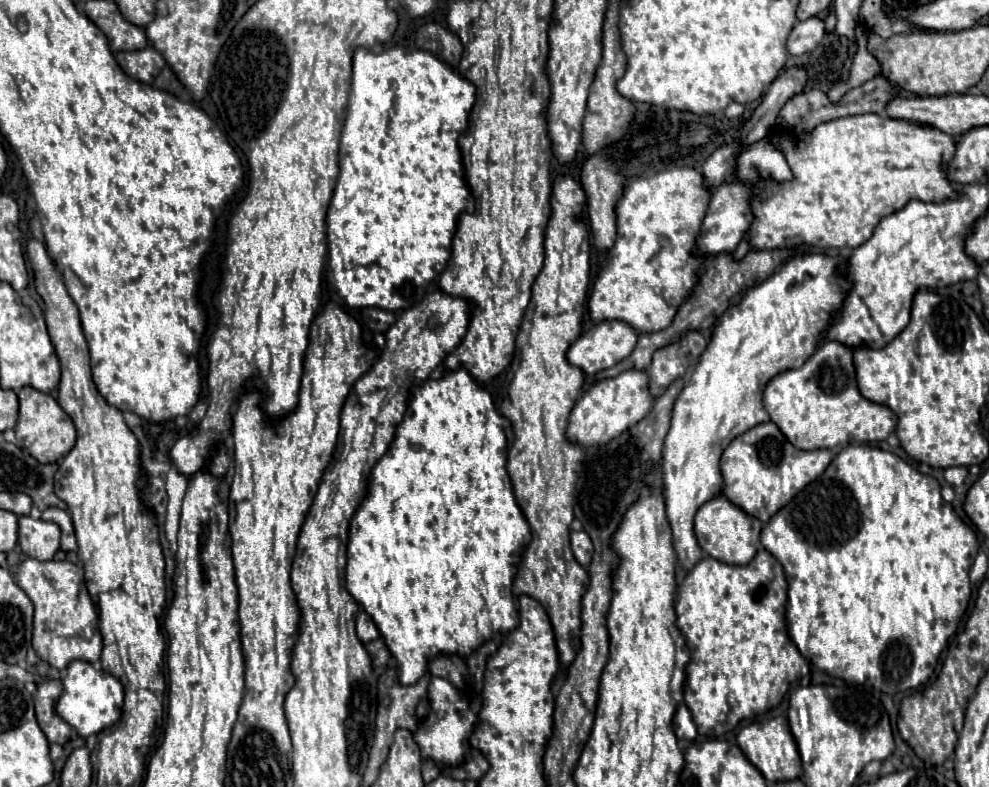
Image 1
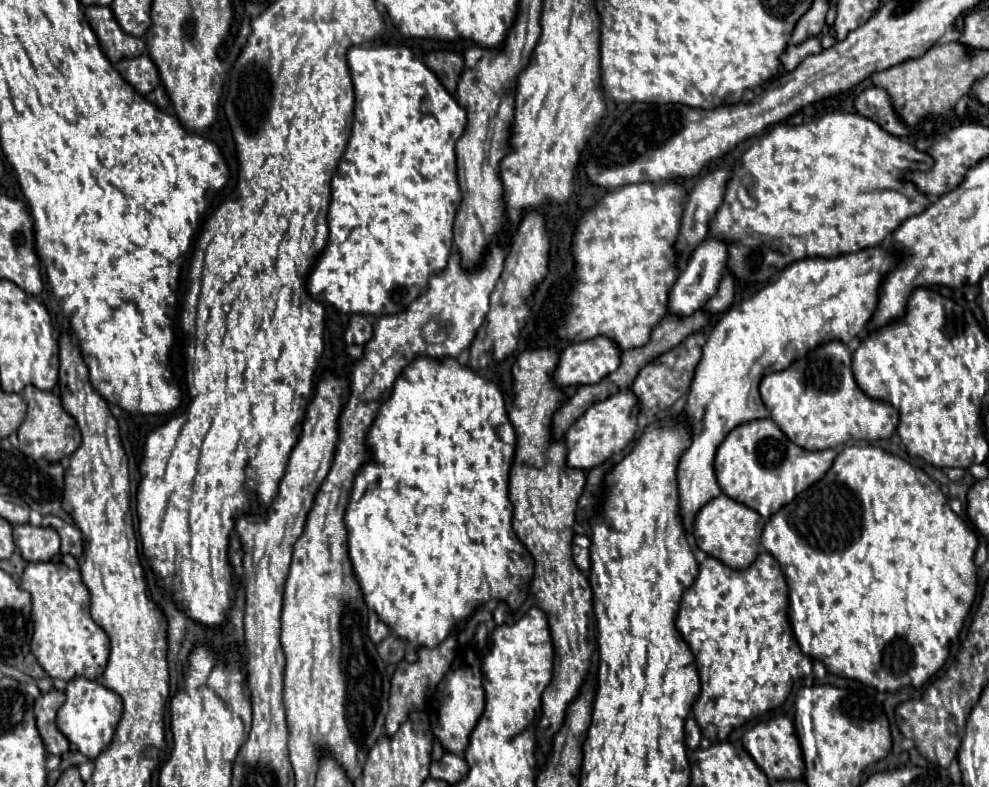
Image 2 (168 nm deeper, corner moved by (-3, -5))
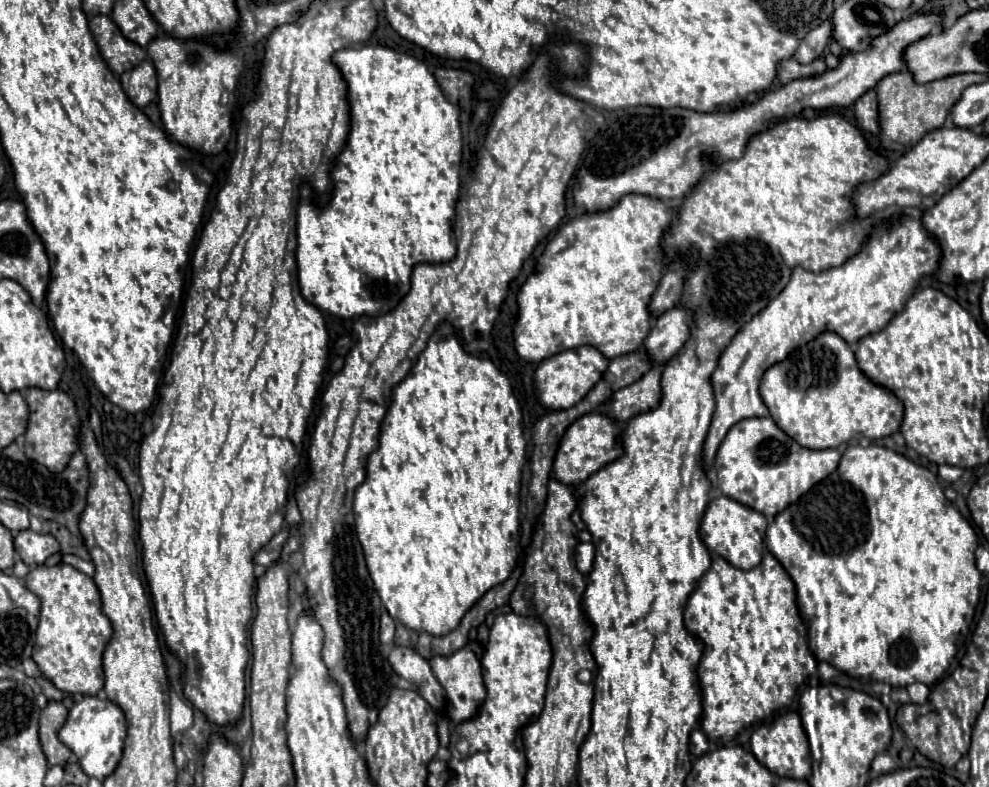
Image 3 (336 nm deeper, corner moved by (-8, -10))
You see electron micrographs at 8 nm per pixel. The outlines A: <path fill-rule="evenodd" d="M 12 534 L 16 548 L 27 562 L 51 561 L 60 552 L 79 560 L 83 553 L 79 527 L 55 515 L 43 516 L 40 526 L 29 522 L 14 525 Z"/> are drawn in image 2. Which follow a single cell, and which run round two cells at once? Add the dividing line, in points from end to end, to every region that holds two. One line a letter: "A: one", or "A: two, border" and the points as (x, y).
A: two, border (39, 526), (49, 526), (56, 532), (59, 537), (60, 551)

